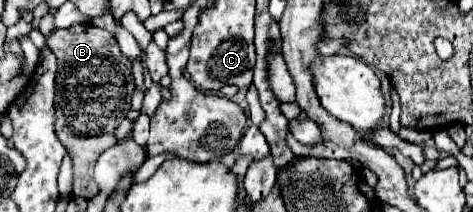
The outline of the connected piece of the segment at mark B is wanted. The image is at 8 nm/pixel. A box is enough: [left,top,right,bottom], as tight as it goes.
[46,25,134,195]

